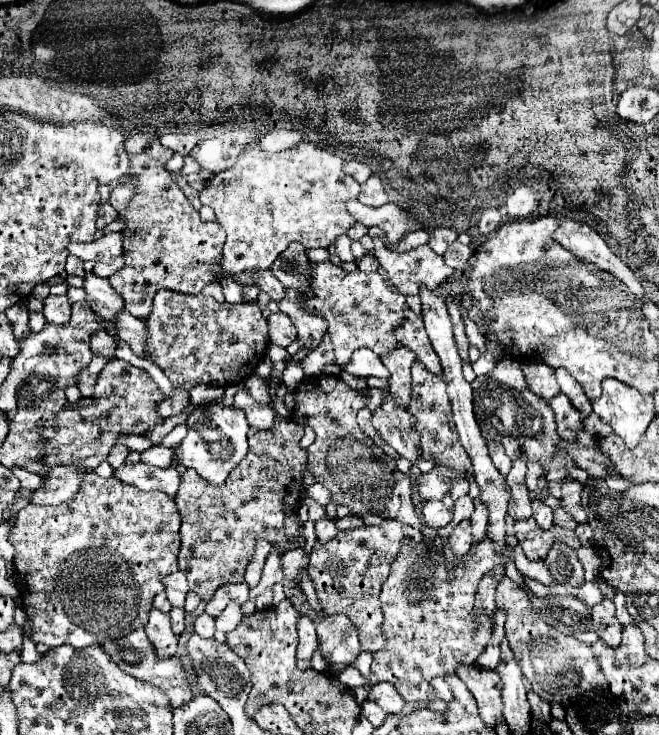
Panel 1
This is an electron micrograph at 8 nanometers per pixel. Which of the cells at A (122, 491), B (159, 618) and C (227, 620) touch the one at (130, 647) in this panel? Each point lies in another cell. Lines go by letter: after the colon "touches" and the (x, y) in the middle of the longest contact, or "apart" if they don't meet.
A: touches (133, 631)
B: touches (153, 647)
C: apart

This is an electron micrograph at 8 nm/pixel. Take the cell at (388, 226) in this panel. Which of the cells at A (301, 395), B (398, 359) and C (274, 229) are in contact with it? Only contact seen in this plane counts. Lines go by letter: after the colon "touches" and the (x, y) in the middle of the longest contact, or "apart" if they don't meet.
A: apart
B: apart
C: touches (348, 211)

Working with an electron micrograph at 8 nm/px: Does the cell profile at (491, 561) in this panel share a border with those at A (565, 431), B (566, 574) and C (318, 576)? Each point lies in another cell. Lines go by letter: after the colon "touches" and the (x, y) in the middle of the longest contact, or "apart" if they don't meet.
A: apart
B: touches (549, 572)
C: touches (381, 590)

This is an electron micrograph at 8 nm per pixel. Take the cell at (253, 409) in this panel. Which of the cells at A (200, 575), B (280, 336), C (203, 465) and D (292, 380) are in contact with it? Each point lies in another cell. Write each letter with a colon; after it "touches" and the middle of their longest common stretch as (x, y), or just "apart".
A: touches (264, 431)
B: apart
C: touches (244, 414)
D: apart

